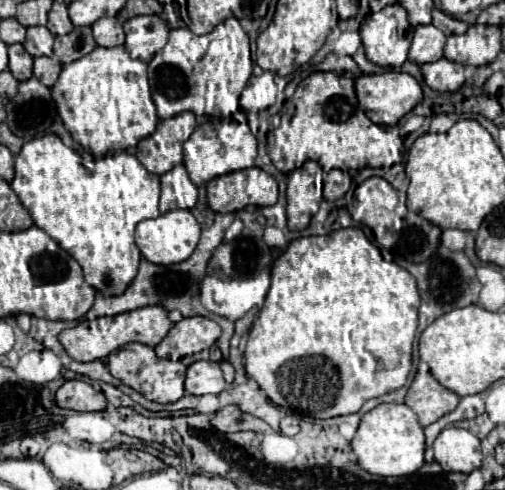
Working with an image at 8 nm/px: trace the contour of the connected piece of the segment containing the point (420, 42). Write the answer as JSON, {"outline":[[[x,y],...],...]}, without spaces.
{"outline":[[[419,25],[415,29],[413,45],[409,51],[409,61],[417,65],[425,65],[425,63],[441,59],[445,41],[447,41],[445,33],[437,29],[435,25]]]}

